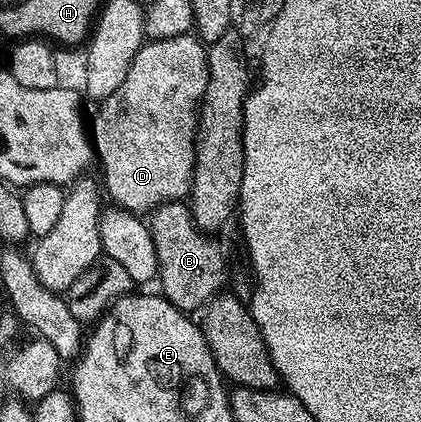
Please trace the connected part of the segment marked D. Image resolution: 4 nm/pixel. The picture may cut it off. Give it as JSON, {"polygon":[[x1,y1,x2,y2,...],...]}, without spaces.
{"polygon":[[196,34,142,42,127,77,111,97,100,100,97,116,91,119,91,142,96,162,105,174,103,187,116,206,134,213,152,213,164,203,184,200,193,184,197,112,209,80,209,52]]}

